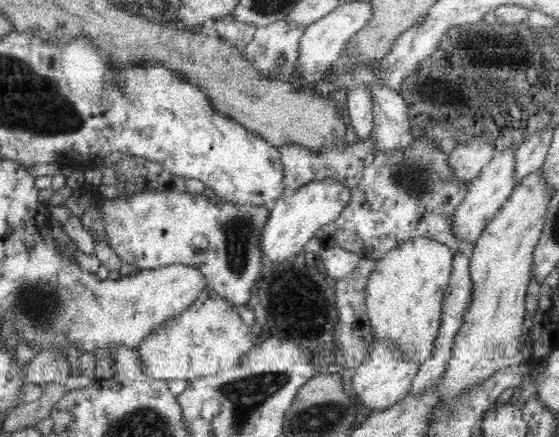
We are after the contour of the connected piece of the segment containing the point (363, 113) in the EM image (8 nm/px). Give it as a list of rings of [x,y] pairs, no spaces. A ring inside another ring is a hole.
[[[355,86],[349,95],[349,125],[357,133],[357,139],[371,138],[371,133],[377,128],[372,101],[368,89]]]

